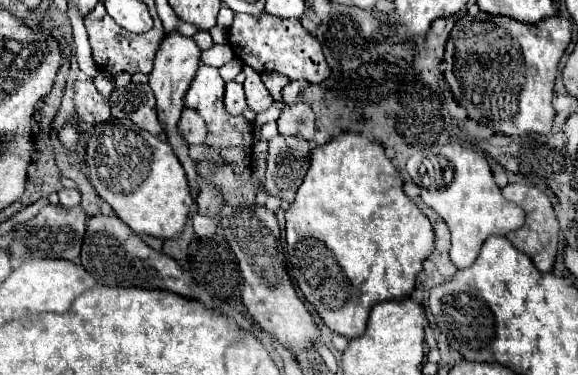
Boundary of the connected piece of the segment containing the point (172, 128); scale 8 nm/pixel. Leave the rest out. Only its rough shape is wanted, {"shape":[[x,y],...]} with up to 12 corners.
{"shape":[[168,33],[156,51],[150,87],[158,119],[192,195],[196,165],[178,133],[184,95],[200,65],[192,37]]}

